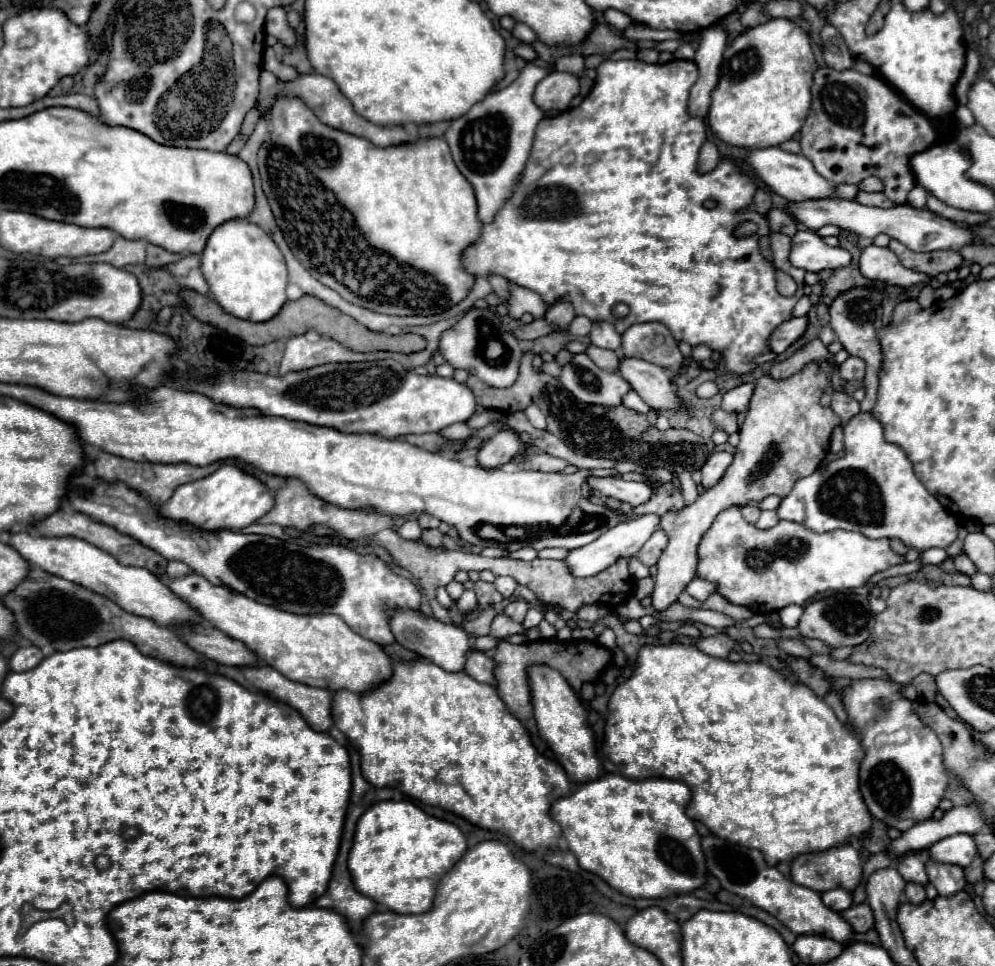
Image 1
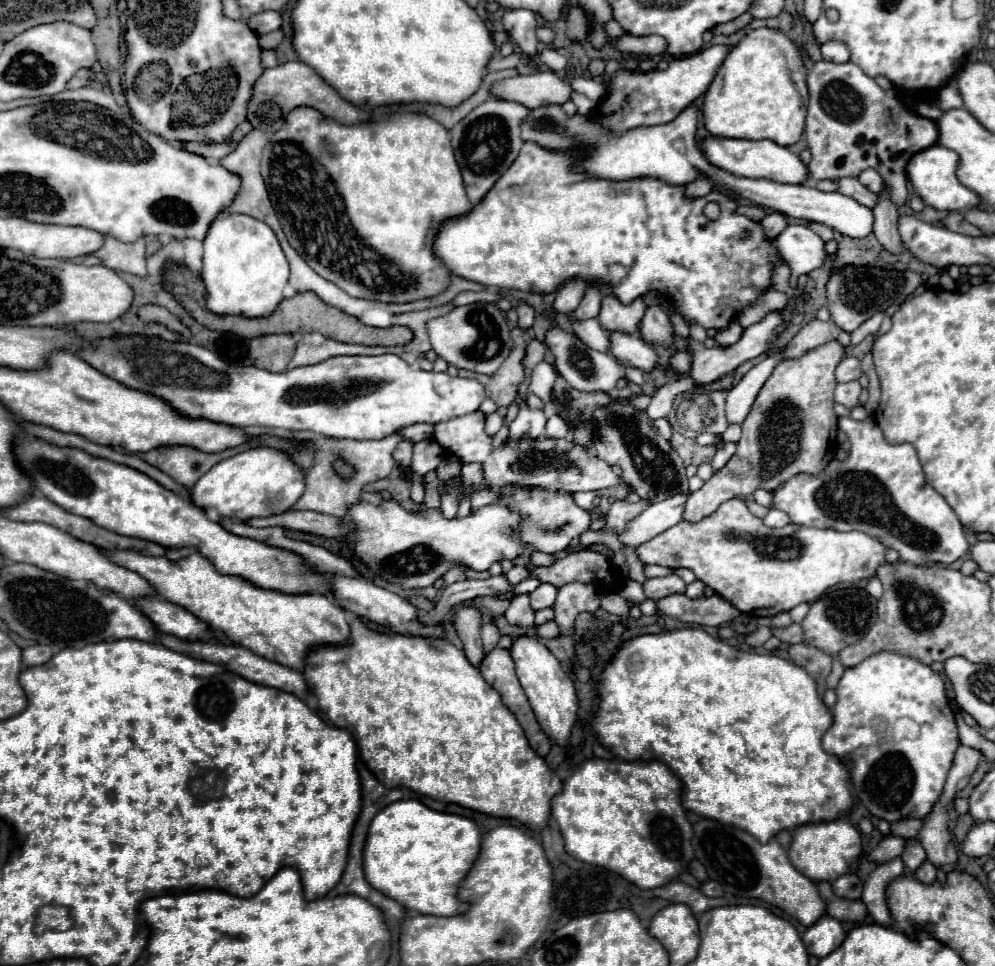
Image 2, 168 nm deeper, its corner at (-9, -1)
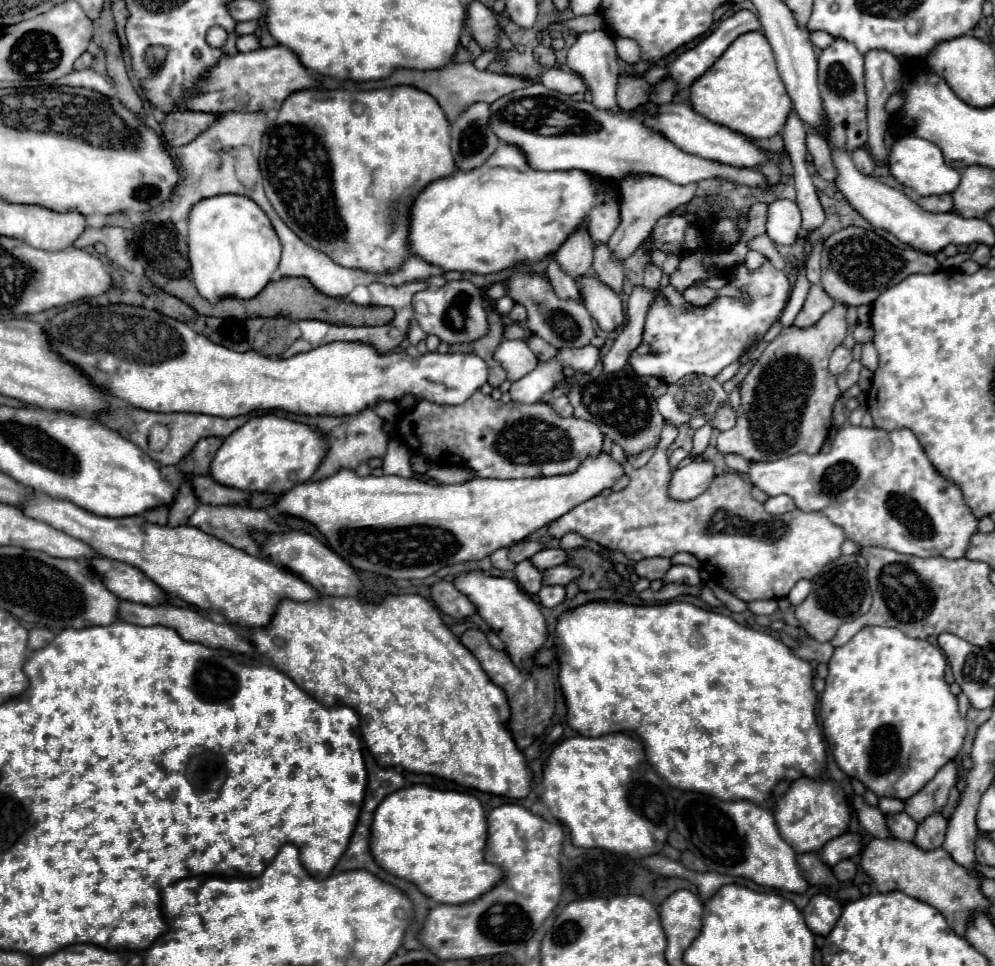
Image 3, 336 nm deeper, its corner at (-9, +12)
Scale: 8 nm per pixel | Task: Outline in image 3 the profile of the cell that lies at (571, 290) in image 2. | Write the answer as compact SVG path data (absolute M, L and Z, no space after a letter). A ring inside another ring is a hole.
M580 224L580 228L576 228L576 232L572 232L572 236L564 240L564 244L560 244L560 248L556 250L556 260L562 266L562 270L566 270L572 278L576 278L590 270L592 252L594 244L588 234L588 228L586 224Z

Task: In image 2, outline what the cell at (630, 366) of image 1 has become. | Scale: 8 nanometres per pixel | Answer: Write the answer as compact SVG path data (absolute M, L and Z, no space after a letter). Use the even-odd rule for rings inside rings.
M610 333L610 353L626 367L636 367L642 373L652 373L658 365L656 351L640 339L638 333L626 335L626 333Z

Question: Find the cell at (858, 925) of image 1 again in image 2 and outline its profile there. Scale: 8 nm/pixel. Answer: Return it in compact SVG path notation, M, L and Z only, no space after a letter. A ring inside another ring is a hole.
M818 883L818 889L828 905L828 915L836 917L838 921L850 921L854 925L864 923L864 919L868 917L868 909L862 901L848 901L848 899L840 899L834 897L830 883Z

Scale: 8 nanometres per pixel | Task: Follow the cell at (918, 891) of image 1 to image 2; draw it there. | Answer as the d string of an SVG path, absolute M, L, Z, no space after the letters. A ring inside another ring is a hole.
M924 863L916 873L914 873L914 877L918 879L918 881L922 881L922 883L926 883L926 885L930 885L930 883L934 883L936 881L936 867L932 865L932 863Z

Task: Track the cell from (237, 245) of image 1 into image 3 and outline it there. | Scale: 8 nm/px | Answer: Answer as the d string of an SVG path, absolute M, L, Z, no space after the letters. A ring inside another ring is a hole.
M224 194L212 196L196 202L188 214L188 258L194 284L202 298L216 304L220 298L234 296L234 298L254 298L268 282L272 272L278 268L280 262L280 242L278 236L268 220L268 216L260 210L260 206L246 196L238 194Z

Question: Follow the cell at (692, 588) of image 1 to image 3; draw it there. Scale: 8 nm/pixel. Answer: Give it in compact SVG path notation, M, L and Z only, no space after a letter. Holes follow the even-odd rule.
M674 564L662 578L664 584L670 584L670 582L676 582L676 584L700 584L700 576L698 576L698 570L692 568L692 566L680 566L680 564Z

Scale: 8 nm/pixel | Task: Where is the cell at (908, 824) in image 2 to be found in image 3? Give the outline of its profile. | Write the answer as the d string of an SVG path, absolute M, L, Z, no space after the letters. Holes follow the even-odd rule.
M880 798L880 802L878 802L878 808L884 812L884 814L888 814L888 812L902 812L904 810L904 804L902 804L902 800L898 800L898 798Z

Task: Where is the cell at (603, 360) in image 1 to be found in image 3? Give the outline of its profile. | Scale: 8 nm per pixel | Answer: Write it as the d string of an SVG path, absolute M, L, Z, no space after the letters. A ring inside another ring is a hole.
M554 254L546 258L548 260L548 268L546 268L546 276L548 280L552 282L554 290L558 296L562 298L574 298L574 300L580 300L580 292L578 292L578 284L572 276L568 276L554 260Z

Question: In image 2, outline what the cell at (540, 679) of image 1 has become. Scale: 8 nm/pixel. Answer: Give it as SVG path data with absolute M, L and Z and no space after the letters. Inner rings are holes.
M524 635L524 637L516 639L510 653L512 653L514 663L516 663L518 679L528 695L528 701L534 709L534 715L536 715L542 731L550 737L550 741L566 747L570 743L572 727L578 721L578 695L576 695L572 679L562 669L560 661L534 637Z

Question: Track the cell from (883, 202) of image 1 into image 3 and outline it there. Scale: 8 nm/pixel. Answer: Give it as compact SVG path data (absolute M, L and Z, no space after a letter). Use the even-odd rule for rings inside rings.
M808 132L806 134L806 148L814 158L814 168L816 172L824 178L824 180L834 180L836 176L836 168L832 164L832 152L828 150L828 144L824 142L824 138L816 132Z

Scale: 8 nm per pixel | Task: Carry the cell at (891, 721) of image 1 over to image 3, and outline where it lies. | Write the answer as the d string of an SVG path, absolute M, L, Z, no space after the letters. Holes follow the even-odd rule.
M868 626L862 628L858 634L854 634L850 638L850 642L846 642L844 646L836 648L830 662L828 662L828 676L826 676L826 688L820 696L820 720L822 720L822 728L824 728L824 736L826 742L834 754L836 764L848 774L858 778L866 788L870 788L876 796L890 796L890 798L900 798L906 800L912 794L916 794L926 782L930 782L934 778L934 774L948 764L950 760L956 758L958 750L962 748L964 736L966 736L966 720L960 716L958 712L958 700L956 696L950 692L946 680L944 680L944 670L946 670L946 658L942 654L942 650L938 646L932 646L926 640L916 640L906 636L904 632L900 632L898 628L882 628L882 626Z

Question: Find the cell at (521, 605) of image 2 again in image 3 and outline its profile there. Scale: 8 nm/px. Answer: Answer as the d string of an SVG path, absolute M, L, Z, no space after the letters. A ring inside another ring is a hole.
M522 560L520 564L516 564L514 568L516 572L516 580L518 584L530 594L538 594L540 588L542 588L542 570L538 570L530 560Z

